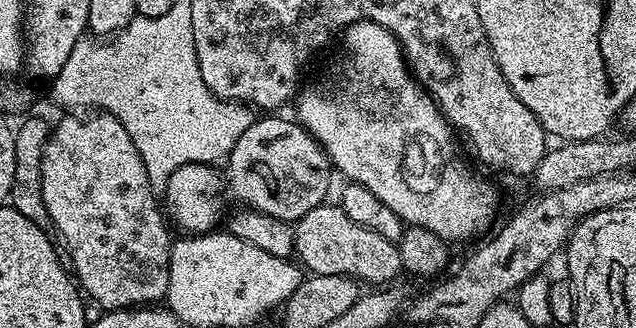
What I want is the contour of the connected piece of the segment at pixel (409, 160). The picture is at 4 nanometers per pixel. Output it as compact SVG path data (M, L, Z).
M357 21L344 30L341 41L347 53L342 74L307 89L305 86L297 94L298 124L319 141L322 150L330 156L331 166L337 172L339 169L347 182L368 187L407 226L428 227L428 231L436 231L447 243L466 241L484 232L498 213L498 189L488 178L474 173L473 167L462 158L455 130L410 72L398 38L380 27L380 23Z

